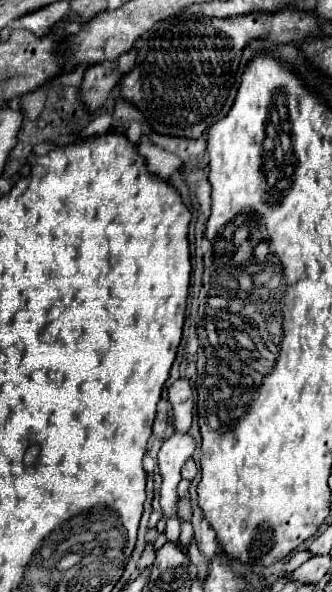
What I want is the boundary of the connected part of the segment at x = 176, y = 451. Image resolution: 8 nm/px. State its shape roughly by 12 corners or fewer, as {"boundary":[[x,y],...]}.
{"boundary":[[175,432],[159,450],[161,508],[169,518],[177,502],[181,466],[197,442]]}

